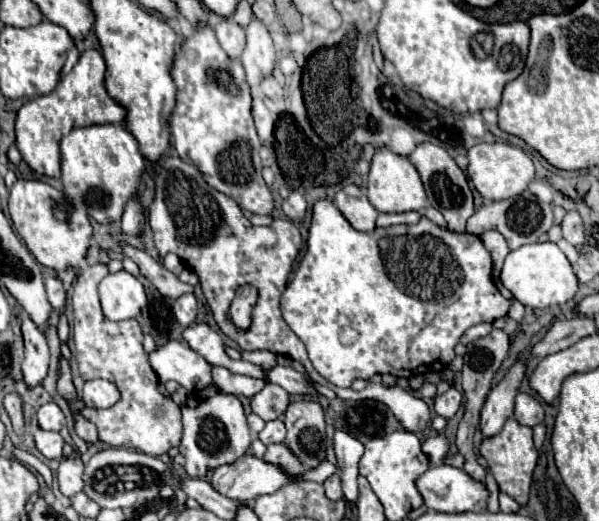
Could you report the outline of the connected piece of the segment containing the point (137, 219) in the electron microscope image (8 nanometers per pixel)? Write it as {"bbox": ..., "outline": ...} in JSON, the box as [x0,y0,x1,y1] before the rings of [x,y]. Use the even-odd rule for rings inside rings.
{"bbox":[122,199,144,235],"outline":[[[130,199],[124,209],[124,215],[122,215],[122,231],[130,233],[130,235],[140,233],[142,225],[144,225],[144,213],[142,213],[140,205],[136,203],[136,199]]]}

